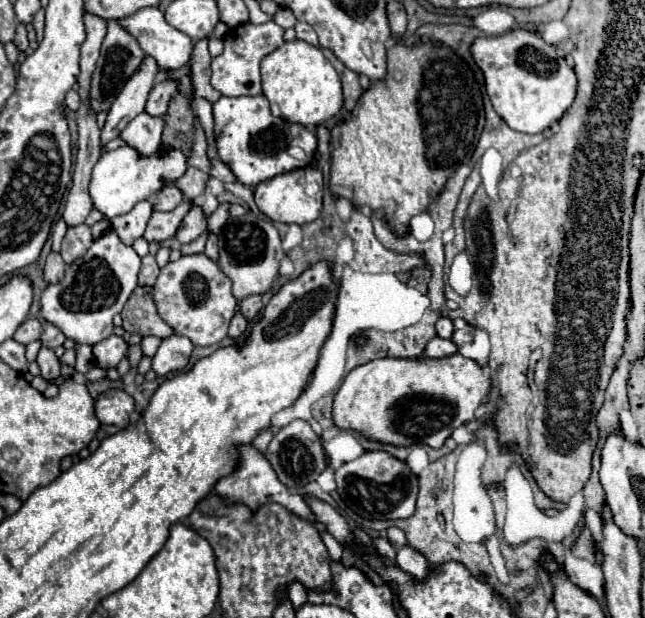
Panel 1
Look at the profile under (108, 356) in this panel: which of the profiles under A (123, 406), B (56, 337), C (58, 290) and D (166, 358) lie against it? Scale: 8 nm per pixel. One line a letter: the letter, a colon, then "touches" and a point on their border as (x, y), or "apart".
A: apart
B: apart
C: touches (102, 340)
D: apart

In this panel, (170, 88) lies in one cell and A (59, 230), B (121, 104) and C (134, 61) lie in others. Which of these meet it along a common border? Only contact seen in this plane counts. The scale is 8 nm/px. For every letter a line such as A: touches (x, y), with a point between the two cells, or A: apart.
A: apart
B: touches (148, 94)
C: apart

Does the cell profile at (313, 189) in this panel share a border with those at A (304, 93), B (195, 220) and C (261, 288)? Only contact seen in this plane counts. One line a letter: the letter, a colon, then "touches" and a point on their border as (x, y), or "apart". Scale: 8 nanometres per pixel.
A: apart
B: apart
C: touches (267, 218)

